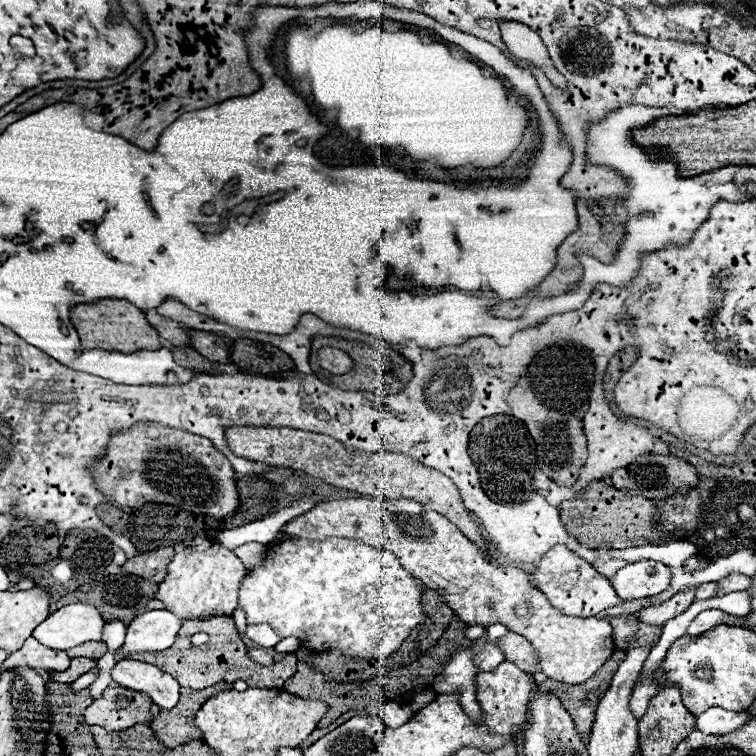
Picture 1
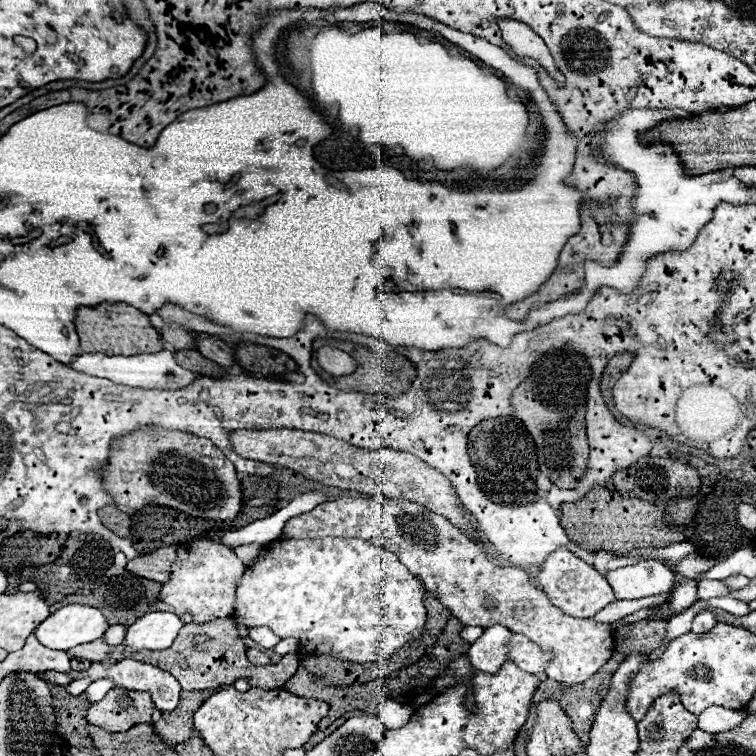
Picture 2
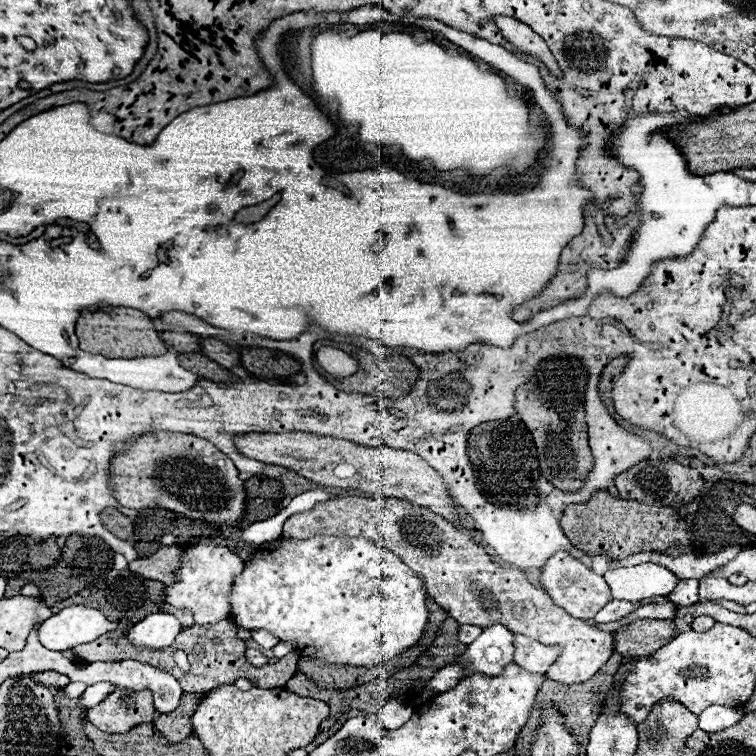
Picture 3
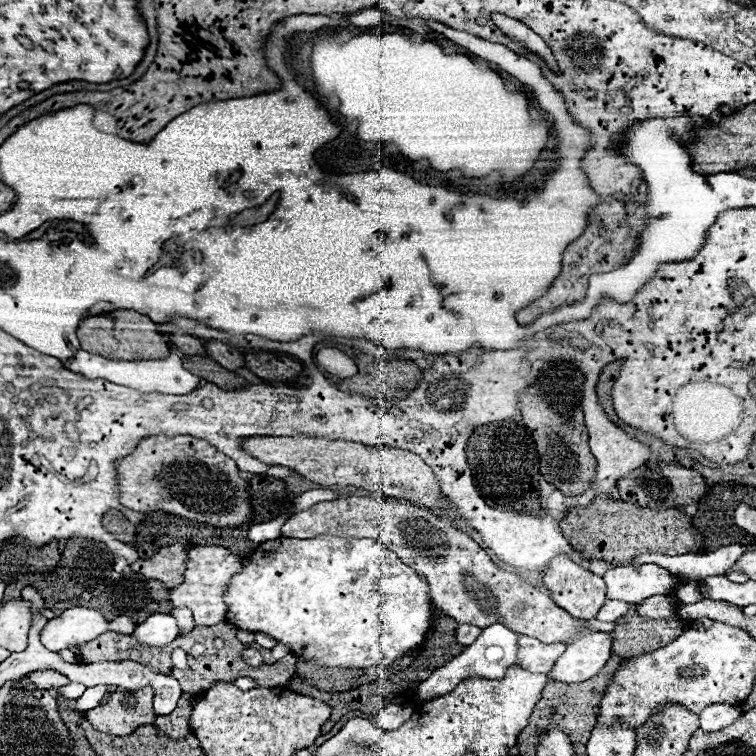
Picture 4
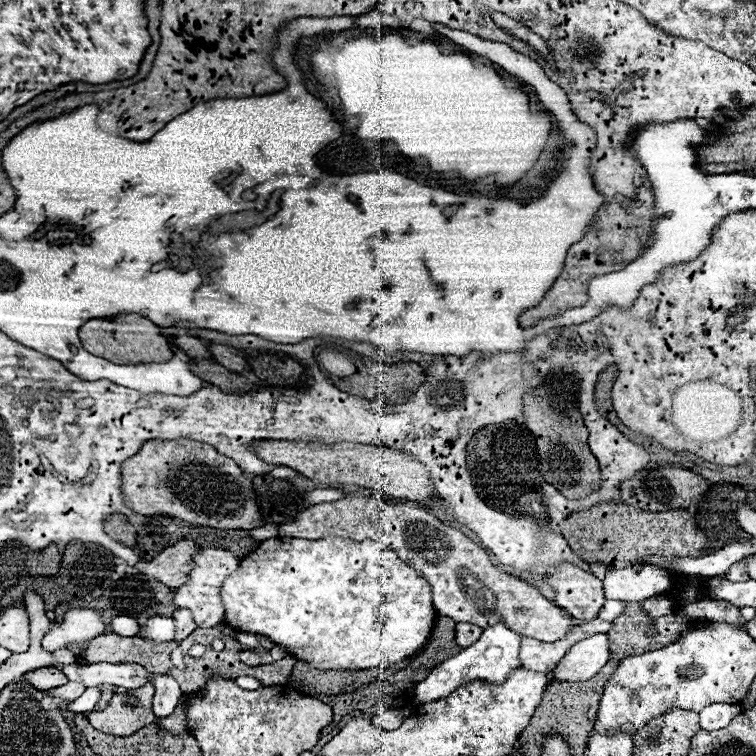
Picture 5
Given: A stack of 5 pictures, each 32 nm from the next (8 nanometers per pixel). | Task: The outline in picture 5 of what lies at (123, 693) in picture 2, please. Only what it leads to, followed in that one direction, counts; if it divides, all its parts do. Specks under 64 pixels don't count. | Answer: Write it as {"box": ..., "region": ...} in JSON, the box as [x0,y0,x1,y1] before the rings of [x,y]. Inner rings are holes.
{"box":[88,684,156,736],"region":[[[146,684],[138,690],[114,694],[106,710],[90,712],[88,720],[96,730],[104,734],[130,736],[156,720],[156,716],[152,714],[152,696],[154,696],[152,684]]]}

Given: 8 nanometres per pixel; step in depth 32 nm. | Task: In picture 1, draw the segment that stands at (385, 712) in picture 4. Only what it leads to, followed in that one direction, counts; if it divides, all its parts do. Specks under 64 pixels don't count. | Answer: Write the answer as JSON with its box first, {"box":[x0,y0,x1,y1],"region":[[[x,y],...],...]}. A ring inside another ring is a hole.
{"box":[382,702,414,728],"region":[[[388,702],[388,704],[384,704],[384,708],[382,708],[382,720],[384,720],[384,724],[390,726],[390,728],[398,728],[398,726],[406,724],[406,722],[412,718],[412,714],[414,714],[414,712],[412,712],[408,706],[400,706],[400,704],[396,704],[396,702]]]}

